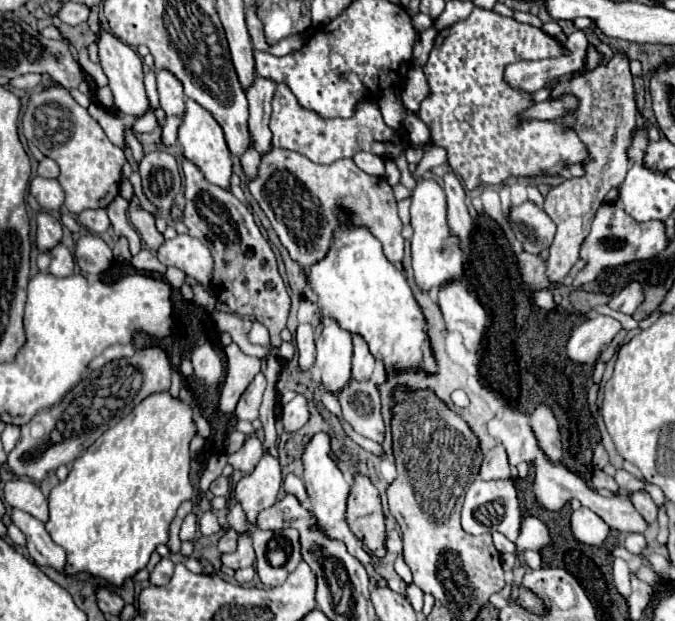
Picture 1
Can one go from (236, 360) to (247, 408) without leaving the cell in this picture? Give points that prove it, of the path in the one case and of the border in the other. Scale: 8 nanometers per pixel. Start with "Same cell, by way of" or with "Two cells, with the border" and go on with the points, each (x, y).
Two cells, with the border (233, 415), (243, 392), (253, 381), (253, 378), (262, 371)

